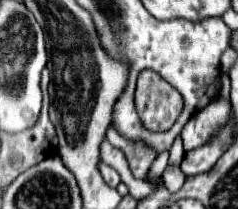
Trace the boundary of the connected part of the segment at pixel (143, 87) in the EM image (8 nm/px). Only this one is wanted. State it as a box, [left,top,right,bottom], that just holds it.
[134,71,182,131]

